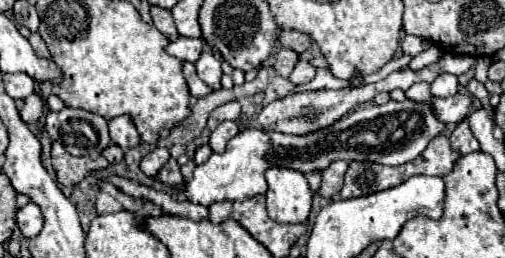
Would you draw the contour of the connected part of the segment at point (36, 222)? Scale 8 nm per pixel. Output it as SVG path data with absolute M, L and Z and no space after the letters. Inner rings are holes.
M36 203L24 205L16 215L16 225L24 233L24 237L28 237L28 239L36 237L44 225L44 215L42 215L40 207Z

